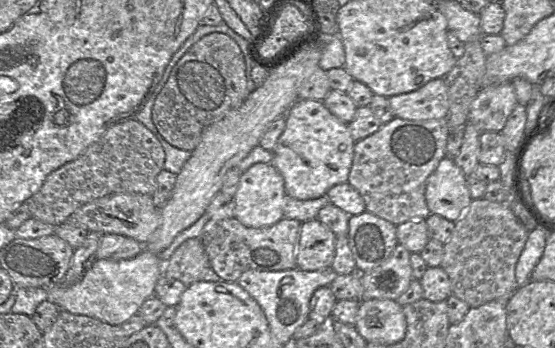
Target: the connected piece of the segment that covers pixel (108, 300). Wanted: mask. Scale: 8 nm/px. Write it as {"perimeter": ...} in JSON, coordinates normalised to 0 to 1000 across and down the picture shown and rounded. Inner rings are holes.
{"perimeter":[[[263,716],[234,744],[171,744],[141,810],[85,828],[85,862],[108,891],[155,905],[198,934],[218,934],[250,894],[263,859],[279,848],[279,816],[294,787],[294,767],[295,756],[286,736]]]}

